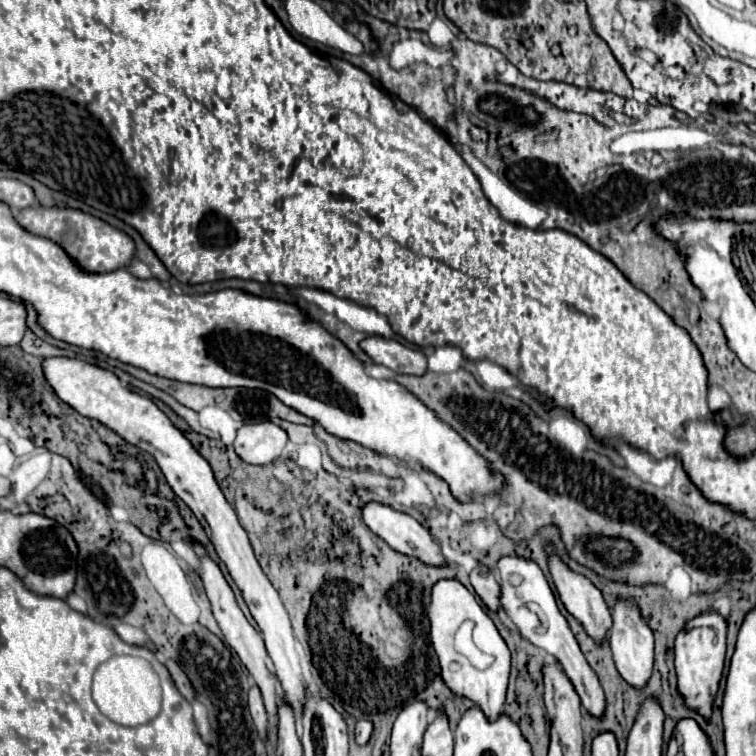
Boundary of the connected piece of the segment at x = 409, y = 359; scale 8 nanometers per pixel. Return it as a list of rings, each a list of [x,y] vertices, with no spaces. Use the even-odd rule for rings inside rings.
[[[367,337],[361,341],[363,351],[379,365],[385,365],[401,375],[425,375],[427,373],[427,357],[421,351],[413,351],[395,339],[383,337]]]

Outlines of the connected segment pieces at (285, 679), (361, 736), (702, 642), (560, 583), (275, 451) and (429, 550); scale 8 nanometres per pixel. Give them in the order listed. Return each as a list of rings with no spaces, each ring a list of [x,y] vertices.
[[[45,357],[43,375],[47,383],[55,389],[61,401],[71,405],[83,417],[101,421],[103,425],[113,429],[119,437],[123,437],[127,443],[137,445],[155,457],[167,483],[171,485],[175,495],[195,513],[197,521],[203,525],[207,537],[215,545],[219,559],[225,563],[229,575],[239,587],[253,619],[259,625],[259,631],[263,633],[267,653],[273,661],[275,675],[283,691],[283,701],[293,709],[295,717],[299,719],[305,709],[307,687],[305,687],[305,677],[301,671],[301,661],[299,661],[299,653],[295,647],[295,635],[291,629],[289,615],[279,599],[279,593],[275,591],[275,587],[269,583],[269,579],[261,571],[253,555],[249,537],[239,525],[233,507],[225,501],[209,463],[193,449],[193,445],[183,437],[183,433],[179,433],[179,429],[171,425],[167,415],[159,411],[159,407],[149,397],[139,395],[131,389],[125,389],[119,377],[111,373],[109,369],[101,369],[97,365],[91,365],[83,359],[73,359],[73,357]]]
[[[357,721],[355,725],[355,739],[359,745],[365,745],[371,737],[371,731],[373,731],[373,725],[371,721]]]
[[[705,613],[687,621],[685,629],[675,639],[675,669],[677,669],[677,689],[685,705],[697,711],[705,721],[711,719],[713,701],[719,689],[725,661],[725,631],[727,621],[717,613]]]
[[[555,555],[549,557],[549,569],[551,569],[551,575],[553,575],[553,581],[555,581],[555,587],[557,587],[557,593],[565,605],[565,609],[583,625],[585,633],[597,643],[597,645],[605,645],[609,641],[609,631],[613,627],[613,617],[611,617],[611,611],[607,607],[607,603],[603,601],[603,595],[599,589],[593,587],[593,583],[589,579],[585,579],[583,575],[577,575],[573,573],[565,563],[561,563]]]
[[[271,421],[243,425],[235,437],[235,453],[251,465],[269,465],[277,461],[287,445],[287,433]]]
[[[367,503],[367,505],[363,507],[363,519],[365,519],[367,527],[369,527],[375,535],[379,535],[391,549],[395,549],[395,551],[399,551],[399,553],[403,553],[403,555],[407,555],[407,557],[415,557],[415,559],[419,559],[421,563],[431,565],[431,567],[443,567],[443,565],[447,565],[445,555],[443,555],[441,547],[437,545],[437,541],[435,541],[435,539],[431,537],[431,533],[429,533],[421,523],[417,523],[411,515],[401,513],[401,511],[395,511],[395,509],[391,509],[391,507],[387,507],[387,505],[381,505],[381,503]]]

